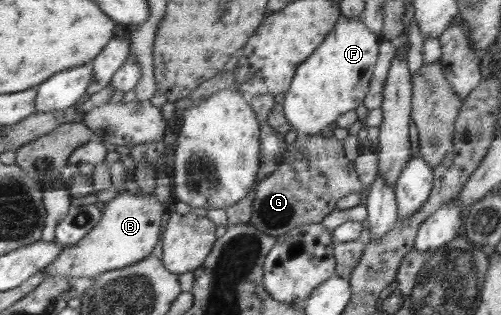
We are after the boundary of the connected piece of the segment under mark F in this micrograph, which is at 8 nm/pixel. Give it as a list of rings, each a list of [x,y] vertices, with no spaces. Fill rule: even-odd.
[[[342,16],[317,51],[311,53],[311,61],[303,61],[303,69],[295,73],[295,81],[284,94],[283,111],[291,129],[303,135],[319,135],[340,115],[365,104],[377,53],[381,53],[377,47],[379,39],[365,22]]]

